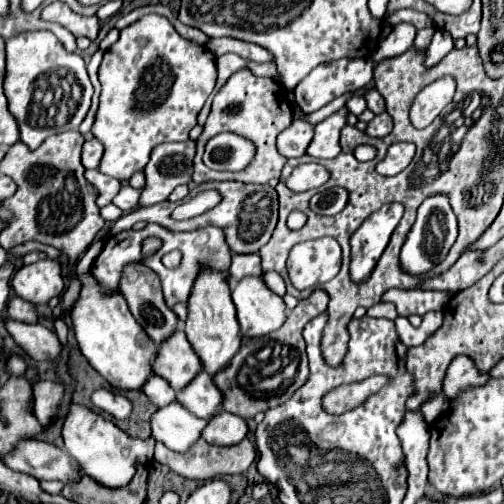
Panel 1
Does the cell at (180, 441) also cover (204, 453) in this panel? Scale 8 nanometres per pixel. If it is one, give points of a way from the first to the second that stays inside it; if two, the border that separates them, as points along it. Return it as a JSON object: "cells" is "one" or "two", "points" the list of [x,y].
{"cells":"two","points":[[157,441],[163,442],[170,450],[175,450],[177,453],[187,453],[201,437]]}

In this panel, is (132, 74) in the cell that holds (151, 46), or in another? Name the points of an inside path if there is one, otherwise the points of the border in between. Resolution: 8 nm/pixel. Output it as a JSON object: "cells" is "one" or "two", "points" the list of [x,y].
{"cells":"one","points":[[142,62]]}

